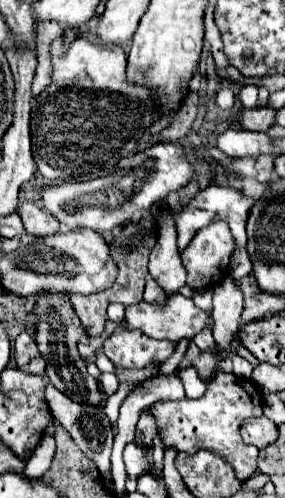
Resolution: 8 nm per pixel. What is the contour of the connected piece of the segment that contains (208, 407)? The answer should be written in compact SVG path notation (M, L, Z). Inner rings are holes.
M217 372L207 382L207 392L197 400L179 400L179 402L155 402L149 408L151 416L157 422L159 436L165 448L175 448L177 452L195 454L201 448L207 448L219 454L223 460L231 462L235 476L247 480L257 472L257 454L259 448L245 444L241 438L241 424L247 418L263 414L263 400L259 388L245 378L239 378L229 372Z

